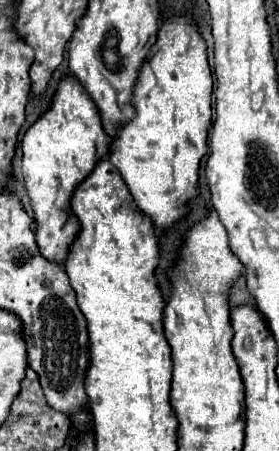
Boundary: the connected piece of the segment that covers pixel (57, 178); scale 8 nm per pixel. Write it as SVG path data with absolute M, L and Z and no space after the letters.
M64 78L58 84L52 106L28 128L22 140L22 172L34 210L36 242L46 260L58 264L66 262L70 244L80 232L80 222L70 208L70 198L76 186L94 170L96 162L106 158L110 144L112 138L104 132L100 114L90 96L76 78Z

